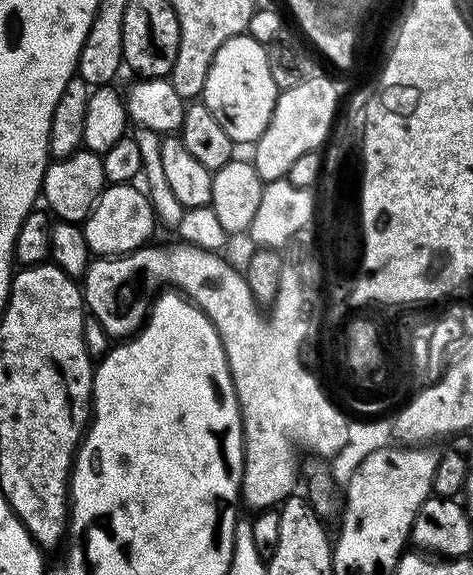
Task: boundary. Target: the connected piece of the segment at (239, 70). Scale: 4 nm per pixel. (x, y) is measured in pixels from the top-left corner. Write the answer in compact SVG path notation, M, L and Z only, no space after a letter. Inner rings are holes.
M243 34L228 38L228 42L216 50L200 100L208 106L208 110L212 110L216 122L224 126L224 134L228 134L235 145L250 146L260 138L260 134L264 134L278 101L279 91L268 66L266 45L249 34Z

